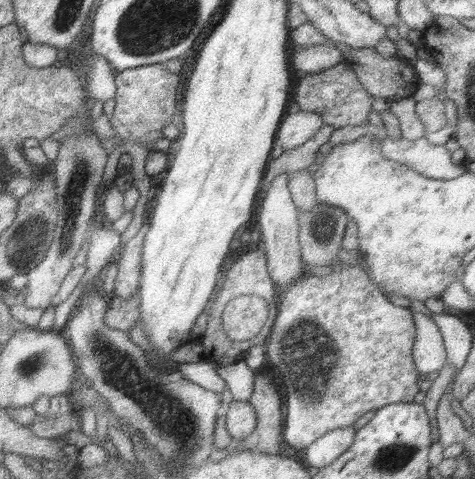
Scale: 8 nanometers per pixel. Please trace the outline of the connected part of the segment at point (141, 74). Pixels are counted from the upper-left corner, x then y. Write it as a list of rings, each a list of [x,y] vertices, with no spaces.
[[[153,64],[153,66],[141,66],[141,68],[127,68],[123,72],[117,72],[115,76],[115,110],[109,118],[111,128],[113,128],[113,138],[105,144],[105,150],[111,154],[113,150],[121,150],[121,154],[125,154],[123,148],[117,148],[117,142],[131,142],[135,146],[141,146],[147,150],[147,158],[151,156],[151,144],[159,142],[163,138],[163,128],[173,120],[173,116],[177,114],[175,108],[179,106],[175,100],[177,94],[177,86],[179,86],[179,78],[177,74],[171,74],[165,64]]]

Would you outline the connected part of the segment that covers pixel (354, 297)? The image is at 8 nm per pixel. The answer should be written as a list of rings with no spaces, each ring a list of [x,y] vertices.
[[[337,262],[333,270],[325,274],[325,278],[317,272],[305,272],[295,278],[295,282],[277,302],[277,316],[263,346],[267,362],[277,368],[285,384],[287,416],[283,440],[301,454],[319,436],[335,428],[349,428],[371,410],[377,412],[387,404],[411,402],[419,392],[419,370],[411,354],[415,332],[413,312],[391,304],[389,298],[369,282],[359,264],[351,266],[351,262]]]

